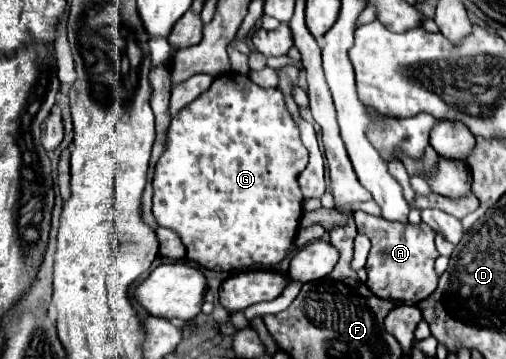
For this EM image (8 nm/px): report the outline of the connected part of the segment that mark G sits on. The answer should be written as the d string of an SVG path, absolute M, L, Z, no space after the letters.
M227 72L221 74L213 80L211 88L207 92L203 92L197 100L193 100L187 104L173 120L171 126L167 130L167 148L161 154L161 160L157 162L155 168L155 178L153 178L153 216L157 220L159 226L171 228L181 236L181 242L187 248L187 258L205 266L205 268L213 268L213 270L235 270L235 268L265 268L265 266L275 266L279 264L283 258L287 258L295 234L299 230L299 222L301 222L301 200L303 194L299 190L297 184L297 176L305 170L309 162L309 150L301 144L301 134L297 128L297 122L293 120L293 116L289 116L289 110L285 110L285 96L279 88L259 88L255 82L249 80L249 76L243 74L235 74L235 72Z

